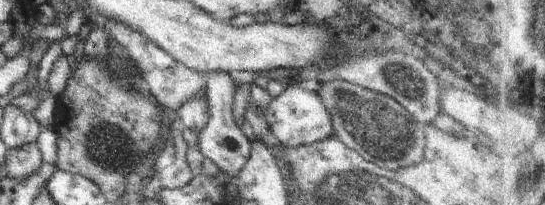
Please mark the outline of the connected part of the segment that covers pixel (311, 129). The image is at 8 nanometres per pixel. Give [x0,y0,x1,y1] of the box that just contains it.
[264,84,334,146]

